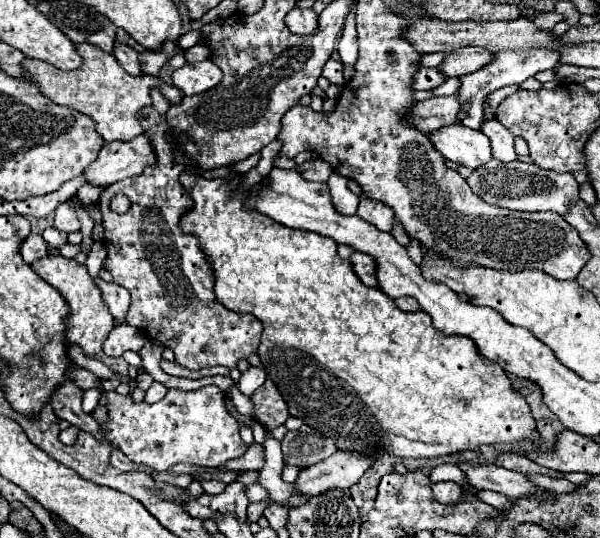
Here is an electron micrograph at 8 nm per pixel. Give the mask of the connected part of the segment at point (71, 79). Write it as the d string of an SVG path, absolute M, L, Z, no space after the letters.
M79 44L77 50L83 58L83 66L79 66L77 70L63 72L47 62L25 58L23 60L23 78L29 80L31 84L37 84L37 88L43 92L43 96L47 96L51 102L79 110L81 114L87 114L93 120L97 134L105 142L117 142L117 140L127 142L127 140L133 140L135 136L143 134L143 128L137 122L137 112L149 104L149 88L161 86L163 96L171 104L181 102L181 92L175 86L165 84L161 78L129 76L127 72L123 72L119 62L111 54L99 50L97 46L91 46L91 44Z

